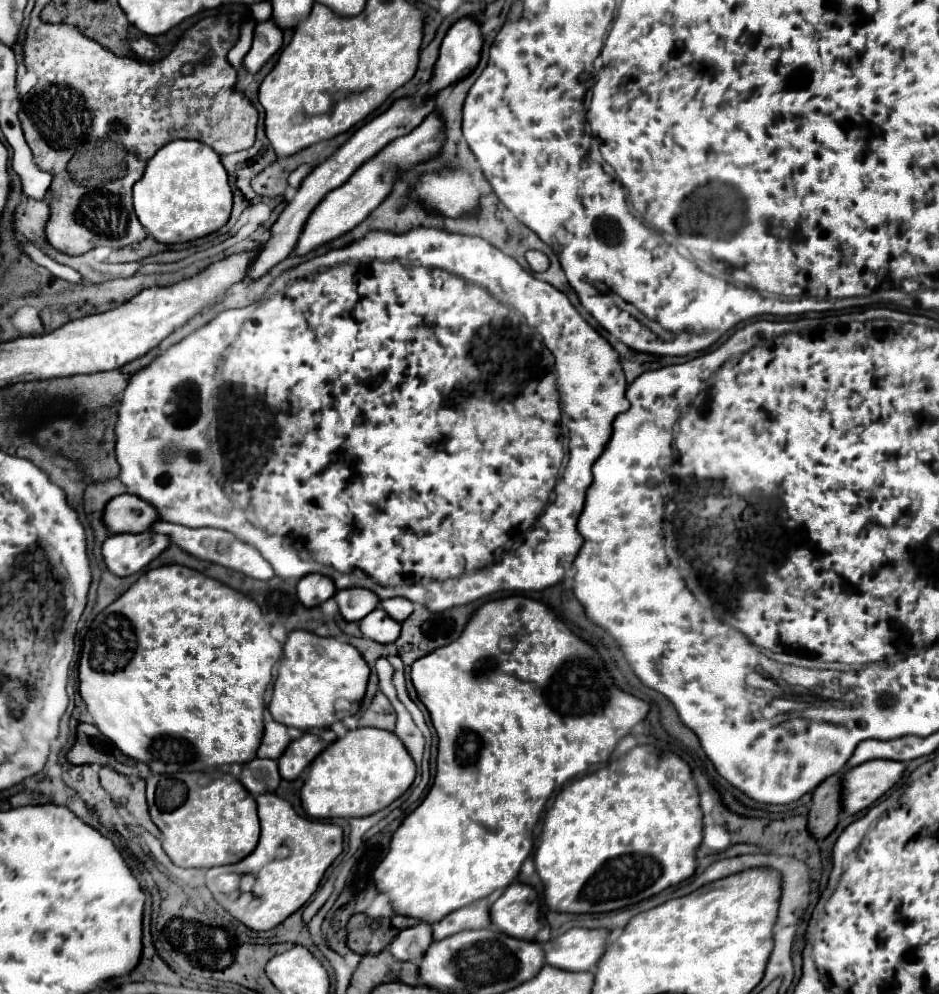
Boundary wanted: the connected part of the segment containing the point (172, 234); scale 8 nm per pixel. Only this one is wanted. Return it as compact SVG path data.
M173 141L157 151L149 161L143 177L133 185L133 205L141 225L159 241L159 243L185 243L199 237L205 237L221 229L231 215L233 193L227 181L227 171L221 165L219 155L209 149L209 145L199 141Z

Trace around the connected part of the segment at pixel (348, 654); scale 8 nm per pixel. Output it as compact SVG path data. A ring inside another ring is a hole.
M299 629L299 631L291 631L287 643L283 645L283 659L281 659L281 663L279 663L279 673L277 673L277 681L275 681L275 689L273 689L273 699L271 699L271 703L269 703L269 713L273 715L275 721L281 721L283 725L295 727L295 729L301 729L301 731L307 731L307 729L313 729L313 727L331 727L335 721L350 714L350 702L348 710L348 701L351 701L351 703L359 703L359 701L363 699L365 687L367 687L367 679L369 679L369 667L365 665L361 653L359 653L353 645L341 643L341 641L337 641L335 637L317 637L317 635L313 635L313 633L309 633L309 631L301 631L301 629ZM344 702L347 702L347 709L340 708Z

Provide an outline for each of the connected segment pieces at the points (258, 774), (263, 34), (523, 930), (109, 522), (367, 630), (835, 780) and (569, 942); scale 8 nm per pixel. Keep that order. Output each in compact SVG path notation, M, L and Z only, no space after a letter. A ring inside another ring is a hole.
M253 759L243 765L239 781L245 785L245 789L253 795L261 793L273 793L279 787L279 771L277 761L273 759Z
M269 19L255 27L253 47L243 57L243 67L247 73L257 73L283 45L283 31Z
M515 881L505 893L489 907L491 925L509 937L523 941L547 941L549 929L541 923L539 901L535 889Z
M125 493L105 505L103 521L109 529L109 535L143 533L149 531L151 525L157 521L157 513L139 497Z
M377 607L369 615L365 615L359 621L359 627L367 639L377 641L377 643L393 643L393 641L397 641L399 633L401 633L401 623L391 619L381 607Z
M833 775L825 779L813 791L813 805L809 811L809 833L815 841L823 841L837 825L837 817L841 813L841 775Z
M573 927L561 937L543 943L545 963L561 971L591 971L605 949L607 929Z

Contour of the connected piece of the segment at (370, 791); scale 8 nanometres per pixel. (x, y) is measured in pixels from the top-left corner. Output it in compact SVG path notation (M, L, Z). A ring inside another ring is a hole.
M373 727L353 729L347 731L343 739L337 739L315 757L313 765L309 767L309 779L301 787L301 807L313 819L365 817L385 809L395 799L399 799L411 787L413 779L415 779L415 763L395 733L387 733Z

